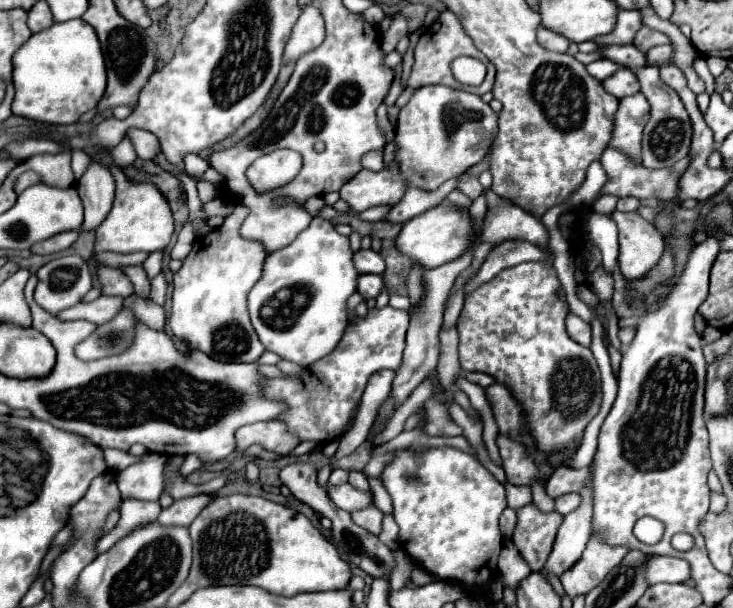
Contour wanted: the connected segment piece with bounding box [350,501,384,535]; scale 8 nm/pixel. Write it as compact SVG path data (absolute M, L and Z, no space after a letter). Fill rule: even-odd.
M372 501L368 507L360 509L360 511L352 511L350 515L352 515L352 521L354 521L356 525L364 527L366 531L370 531L370 533L374 533L374 535L380 533L384 513L374 505L374 501Z

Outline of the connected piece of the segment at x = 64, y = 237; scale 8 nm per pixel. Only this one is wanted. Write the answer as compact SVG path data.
M64 231L64 233L58 233L58 235L50 237L50 239L44 239L44 241L36 243L36 245L32 245L30 251L36 253L36 255L56 253L56 251L62 251L62 249L70 247L76 241L76 237L78 237L78 231Z

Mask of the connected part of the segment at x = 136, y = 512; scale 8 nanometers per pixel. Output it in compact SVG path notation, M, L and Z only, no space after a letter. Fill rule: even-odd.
M124 499L120 505L120 521L118 525L104 535L98 545L96 545L96 553L104 553L108 551L120 537L124 537L126 533L130 533L134 527L156 521L156 517L160 515L160 503L158 501L142 501L142 499Z

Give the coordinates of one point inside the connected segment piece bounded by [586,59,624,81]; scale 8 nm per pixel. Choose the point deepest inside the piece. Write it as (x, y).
(602, 69)

